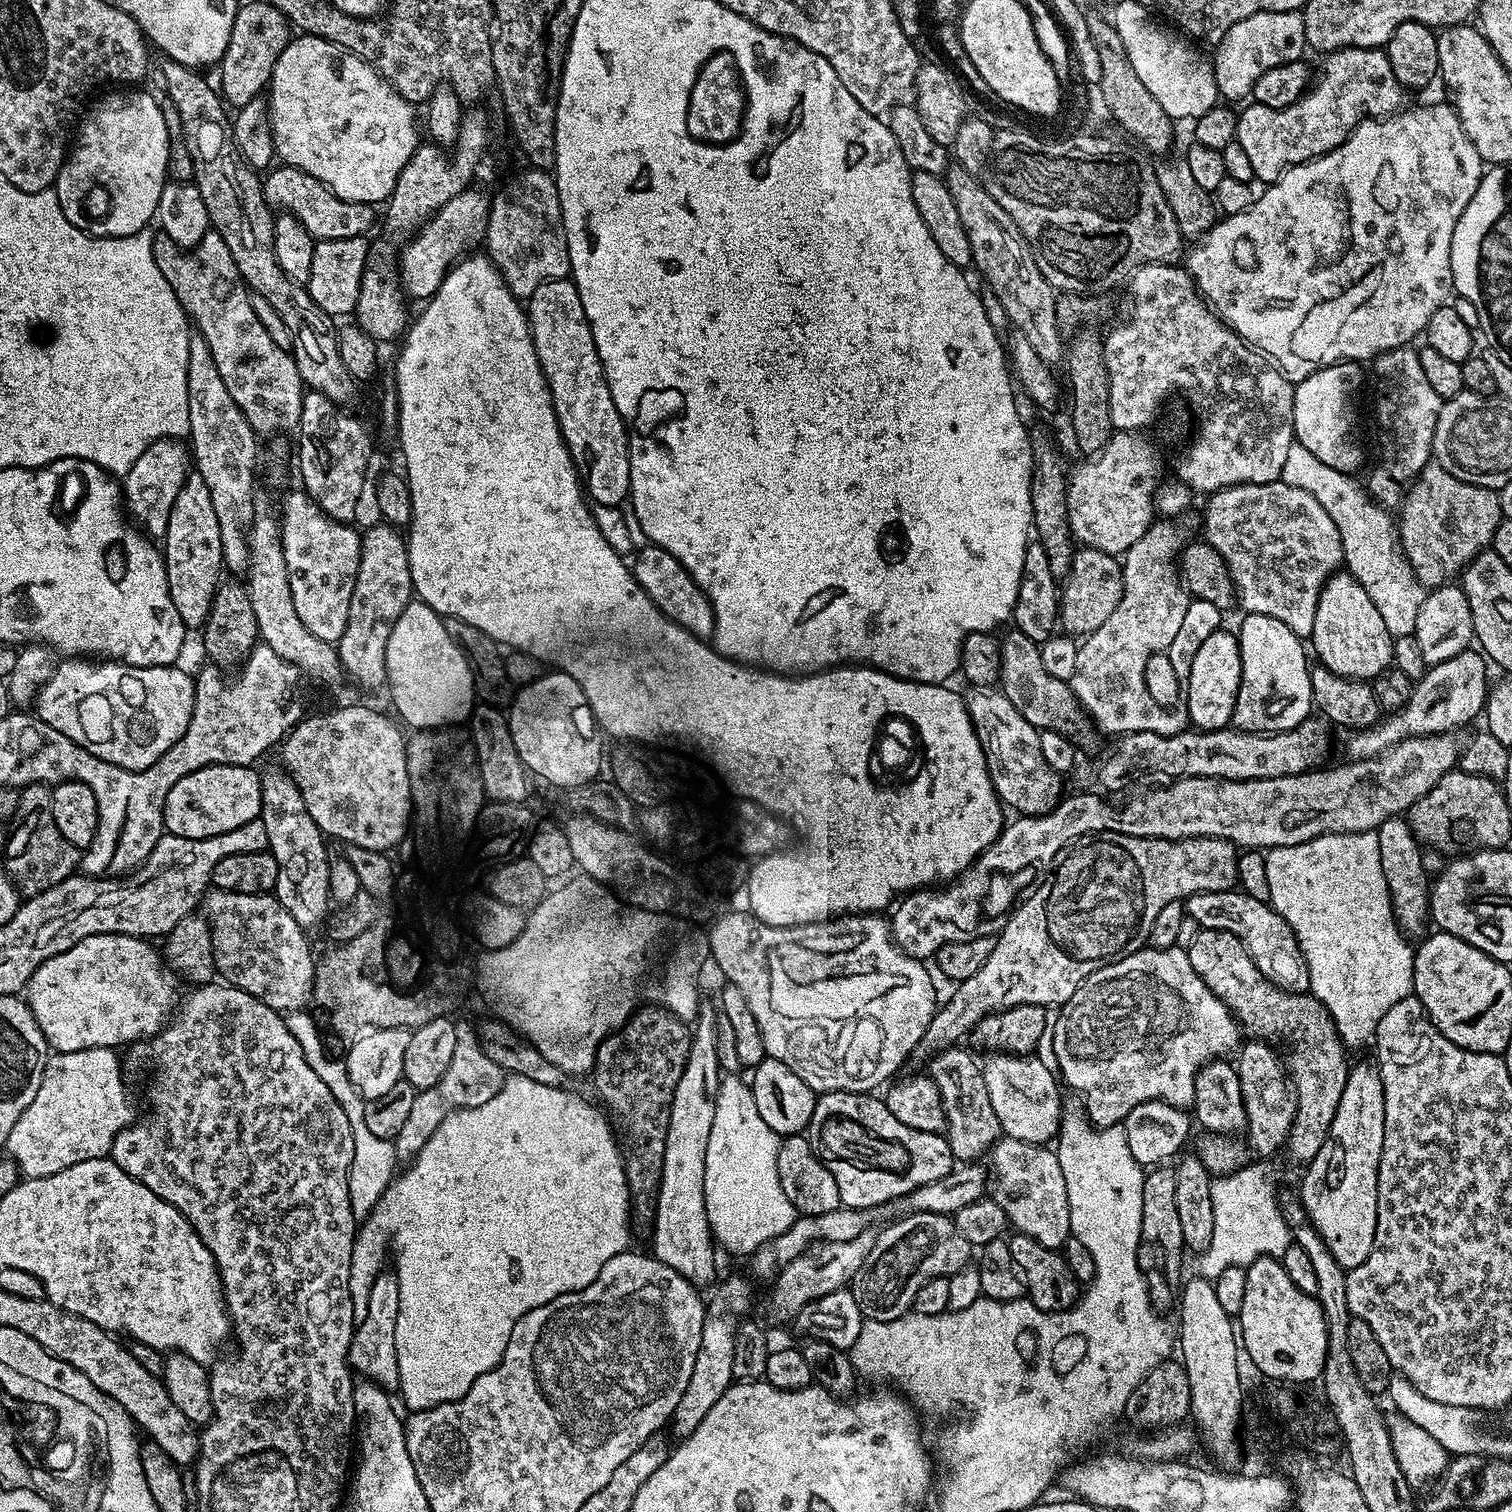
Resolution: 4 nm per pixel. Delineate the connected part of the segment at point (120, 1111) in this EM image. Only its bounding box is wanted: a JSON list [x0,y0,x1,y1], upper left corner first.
[6,1048,134,1180]

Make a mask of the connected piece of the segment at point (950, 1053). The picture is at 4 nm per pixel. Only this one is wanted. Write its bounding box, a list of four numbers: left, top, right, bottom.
[927,1046,1002,1162]

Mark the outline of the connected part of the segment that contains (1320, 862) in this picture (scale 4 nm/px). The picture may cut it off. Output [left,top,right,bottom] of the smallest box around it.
[1266,830,1414,1050]

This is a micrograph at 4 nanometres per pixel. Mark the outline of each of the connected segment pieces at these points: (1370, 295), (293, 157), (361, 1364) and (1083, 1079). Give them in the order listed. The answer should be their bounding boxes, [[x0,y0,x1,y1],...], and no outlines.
[[1186,103,1486,380],[266,34,422,206],[348,1270,400,1390],[1050,946,1242,1129]]

